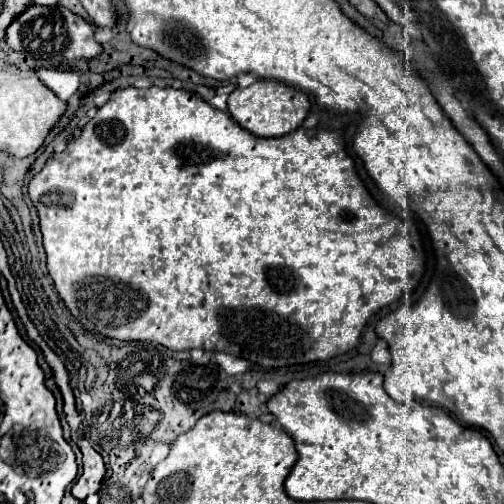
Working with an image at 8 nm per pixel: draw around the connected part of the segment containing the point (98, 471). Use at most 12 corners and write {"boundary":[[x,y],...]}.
{"boundary":[[78,432],[72,440],[82,450],[84,472],[72,486],[84,500],[100,490],[106,476],[102,456]]}

